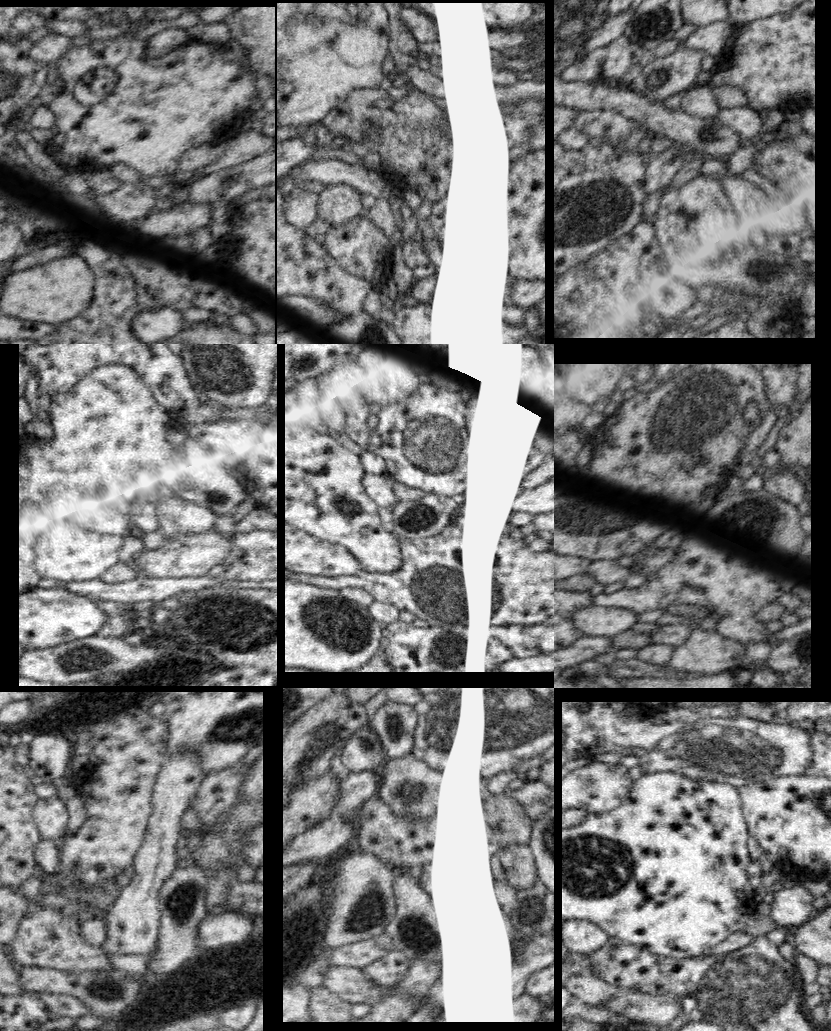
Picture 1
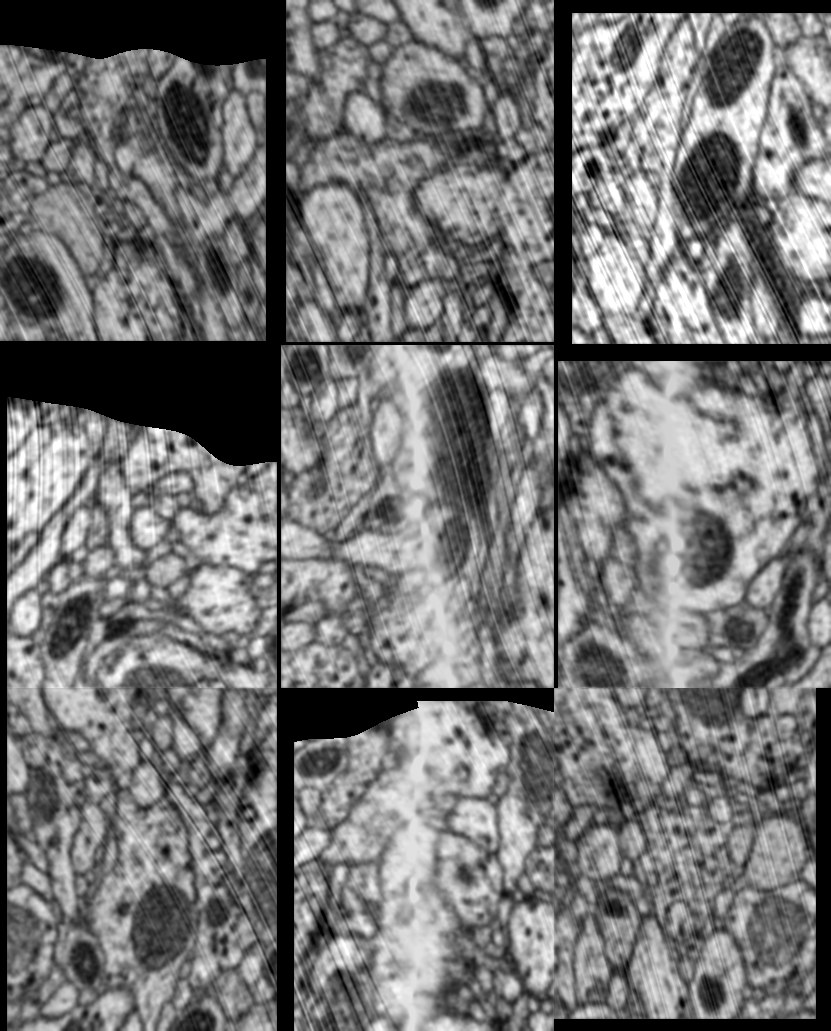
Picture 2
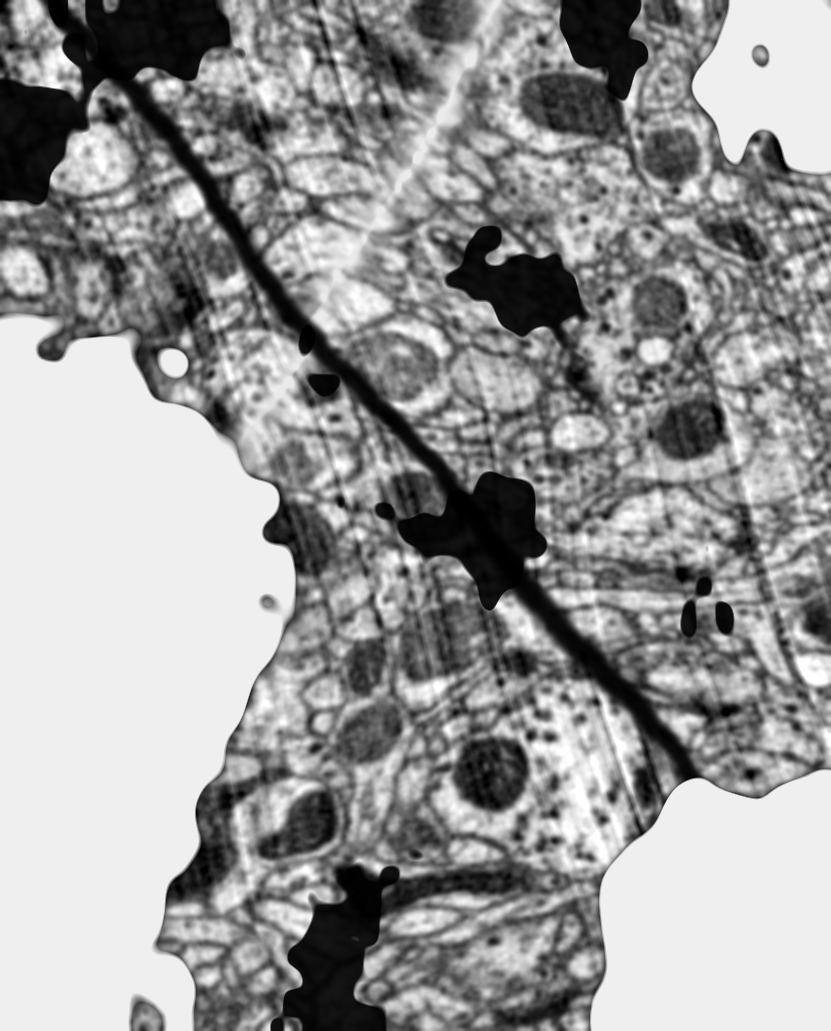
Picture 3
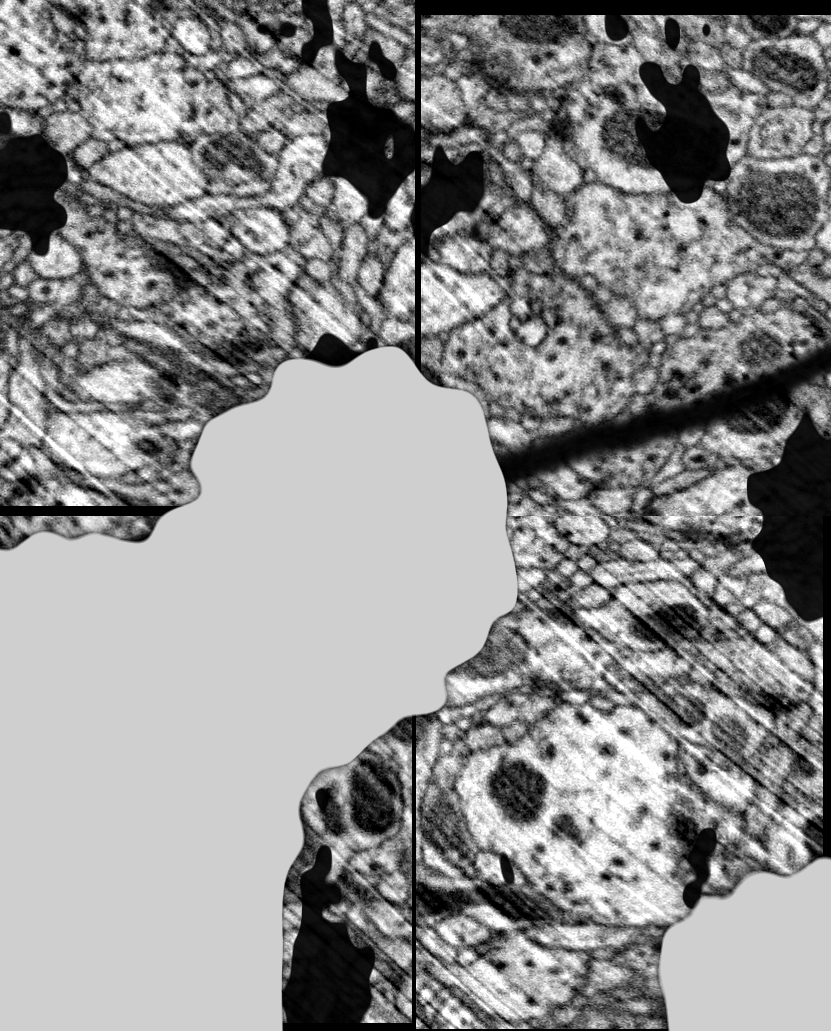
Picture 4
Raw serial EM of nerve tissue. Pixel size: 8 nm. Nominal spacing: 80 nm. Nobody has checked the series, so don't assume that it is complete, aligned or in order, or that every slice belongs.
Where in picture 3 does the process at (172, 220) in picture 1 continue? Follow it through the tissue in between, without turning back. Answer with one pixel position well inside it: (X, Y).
(264, 94)

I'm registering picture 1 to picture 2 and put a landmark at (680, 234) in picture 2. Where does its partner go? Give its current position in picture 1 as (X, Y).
(148, 605)

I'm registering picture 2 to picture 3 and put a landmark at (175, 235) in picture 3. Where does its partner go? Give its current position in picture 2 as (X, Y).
(400, 141)

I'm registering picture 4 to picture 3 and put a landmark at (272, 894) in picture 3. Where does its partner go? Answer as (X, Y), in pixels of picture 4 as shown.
(353, 882)

